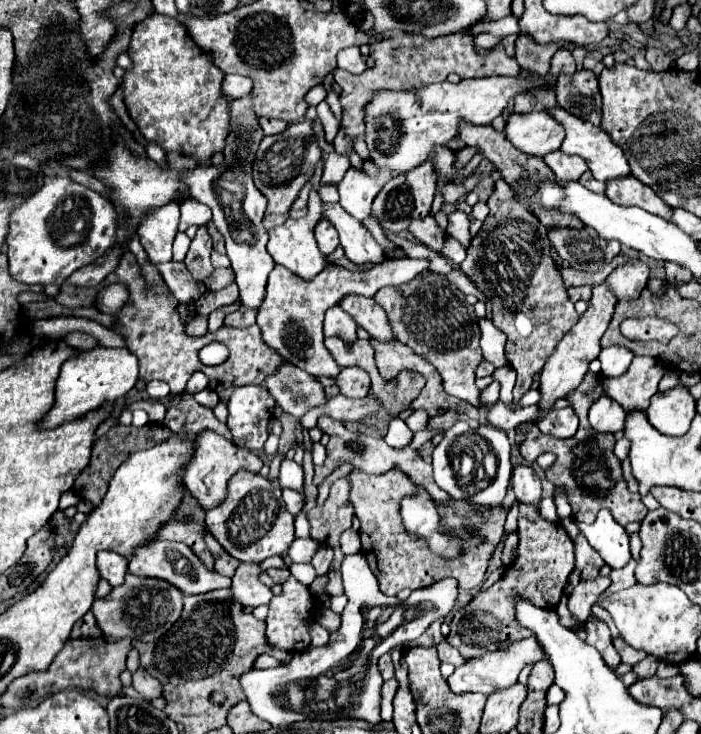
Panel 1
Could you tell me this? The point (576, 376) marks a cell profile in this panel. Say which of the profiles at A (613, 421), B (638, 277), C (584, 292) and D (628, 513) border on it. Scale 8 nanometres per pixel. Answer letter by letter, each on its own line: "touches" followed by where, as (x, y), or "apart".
A: apart
B: touches (610, 291)
C: touches (591, 294)
D: touches (577, 386)

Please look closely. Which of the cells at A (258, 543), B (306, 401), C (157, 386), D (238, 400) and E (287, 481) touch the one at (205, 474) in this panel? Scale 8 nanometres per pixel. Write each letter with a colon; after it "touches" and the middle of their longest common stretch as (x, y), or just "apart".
A: touches (228, 483)
B: apart
C: apart
D: touches (244, 447)
E: apart

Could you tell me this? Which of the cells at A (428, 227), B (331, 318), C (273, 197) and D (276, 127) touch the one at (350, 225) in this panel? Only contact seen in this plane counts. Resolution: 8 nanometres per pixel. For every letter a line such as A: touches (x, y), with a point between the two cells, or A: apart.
A: apart
B: apart
C: apart
D: apart

